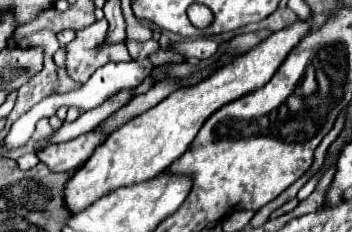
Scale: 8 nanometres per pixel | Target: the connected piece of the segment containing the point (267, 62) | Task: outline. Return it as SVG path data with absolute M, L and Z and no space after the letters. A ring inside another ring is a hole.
M295 21L291 27L275 31L265 41L255 45L251 51L225 63L221 69L211 73L207 79L187 89L179 89L171 93L157 107L145 111L143 115L133 117L125 125L121 125L117 131L113 131L97 147L97 151L93 151L93 155L75 173L75 177L67 183L65 187L67 209L71 213L79 213L91 203L95 203L99 197L107 195L109 191L147 181L155 177L159 171L163 171L165 167L169 167L173 161L177 161L187 151L191 141L195 139L201 125L217 109L221 109L221 105L227 105L239 97L249 95L251 91L261 89L273 77L273 73L279 69L287 53L293 47L297 47L297 43L305 37L309 27L311 27L309 21Z

